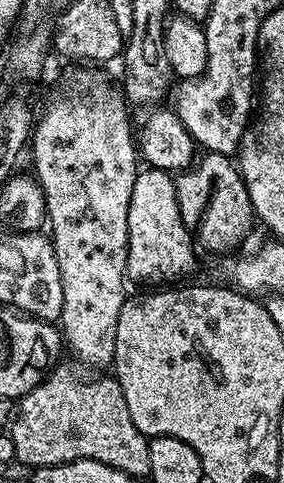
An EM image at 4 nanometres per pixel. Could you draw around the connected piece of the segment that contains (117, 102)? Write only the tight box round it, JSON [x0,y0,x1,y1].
[32,66,140,370]

